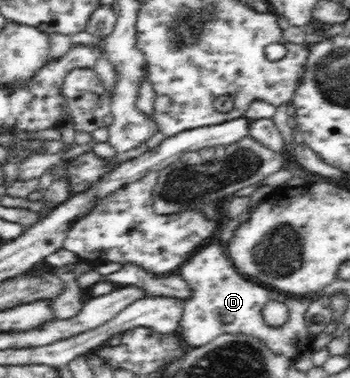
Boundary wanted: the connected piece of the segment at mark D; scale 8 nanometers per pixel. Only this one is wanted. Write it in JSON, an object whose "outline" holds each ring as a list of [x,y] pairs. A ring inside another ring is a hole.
{"outline":[[[212,238],[201,245],[177,269],[177,273],[187,280],[189,288],[193,292],[184,301],[183,314],[178,326],[179,334],[186,345],[193,348],[201,347],[211,340],[225,335],[225,333],[232,335],[245,333],[246,336],[263,340],[273,352],[285,355],[289,360],[293,360],[307,350],[311,351],[310,345],[313,336],[307,332],[305,313],[307,313],[313,298],[287,299],[281,293],[273,293],[273,291],[267,291],[265,287],[259,287],[251,281],[245,281],[223,248],[221,244],[218,244],[217,239]],[[269,301],[279,301],[288,306],[289,316],[285,325],[271,327],[263,320],[261,313]]]}

